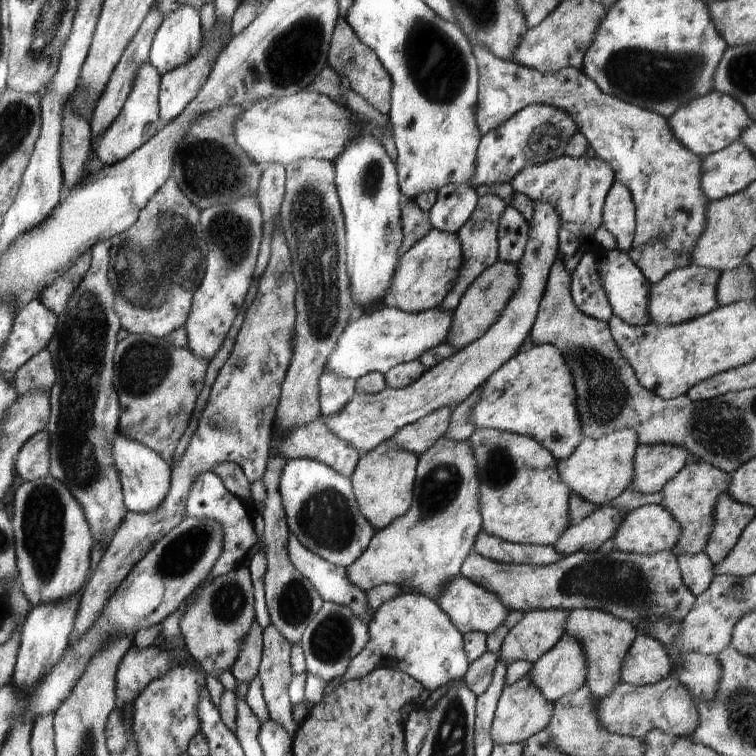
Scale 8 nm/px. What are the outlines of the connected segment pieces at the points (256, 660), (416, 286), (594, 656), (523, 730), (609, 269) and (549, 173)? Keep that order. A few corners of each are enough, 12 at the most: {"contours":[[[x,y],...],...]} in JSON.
{"contours":[[[255,621],[230,672],[249,684],[259,674],[263,628]],[[432,229],[398,264],[388,306],[442,304],[465,264],[460,235]],[[572,609],[565,634],[589,663],[585,684],[606,698],[638,630],[608,611]],[[527,672],[505,686],[490,736],[524,742],[553,715]],[[624,250],[598,264],[614,316],[650,323],[652,284]],[[596,155],[526,166],[515,192],[554,204],[570,275],[595,248],[617,177]]]}

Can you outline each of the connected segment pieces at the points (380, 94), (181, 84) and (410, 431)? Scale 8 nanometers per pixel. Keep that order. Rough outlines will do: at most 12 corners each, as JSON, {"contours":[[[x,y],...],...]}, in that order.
{"contours":[[[337,21],[330,68],[383,115],[393,78],[377,54]],[[231,24],[210,38],[184,66],[162,75],[162,126],[180,117],[209,80]],[[455,408],[404,426],[388,441],[417,456],[445,436]]]}

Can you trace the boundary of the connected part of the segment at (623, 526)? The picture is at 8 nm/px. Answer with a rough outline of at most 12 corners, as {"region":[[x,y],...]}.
{"region":[[664,506],[626,511],[613,542],[622,551],[673,552],[682,526]]}

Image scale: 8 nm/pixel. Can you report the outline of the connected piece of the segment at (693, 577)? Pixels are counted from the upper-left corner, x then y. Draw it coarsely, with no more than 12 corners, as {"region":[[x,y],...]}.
{"region":[[706,553],[676,559],[684,586],[695,597],[710,586]]}

